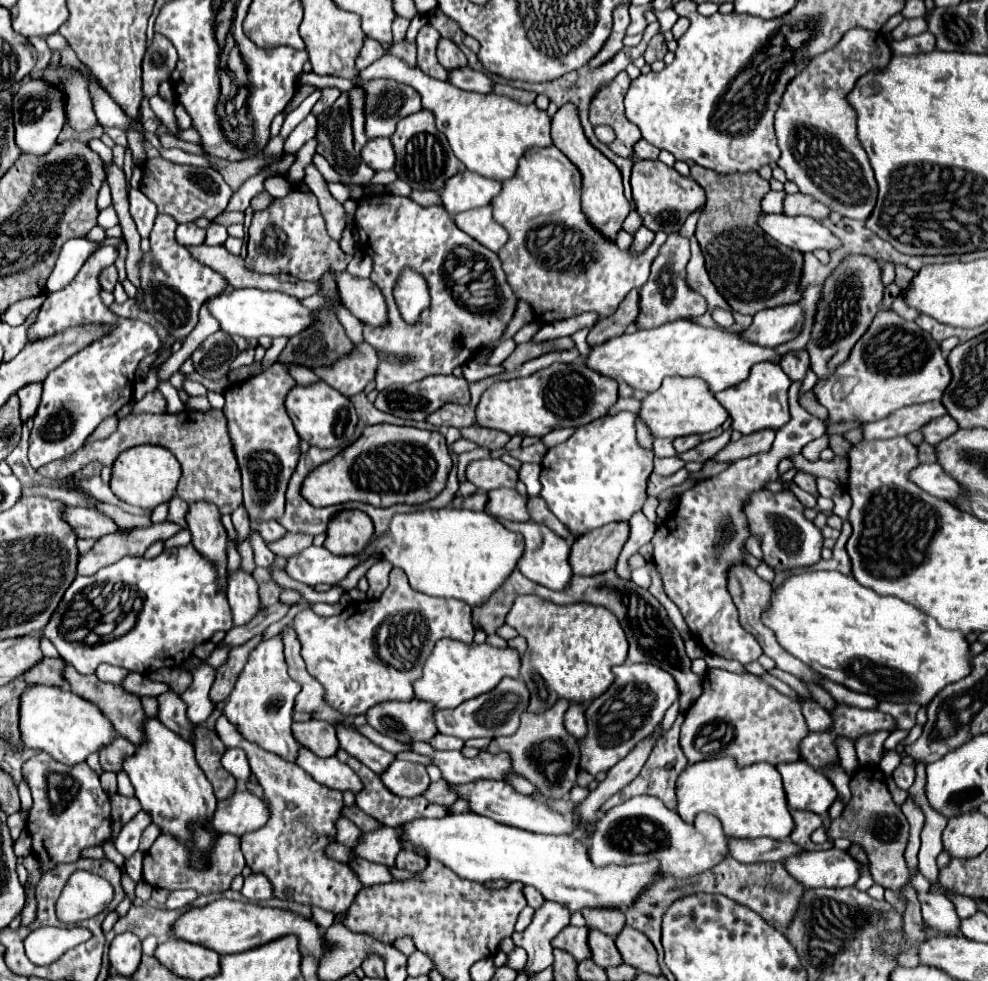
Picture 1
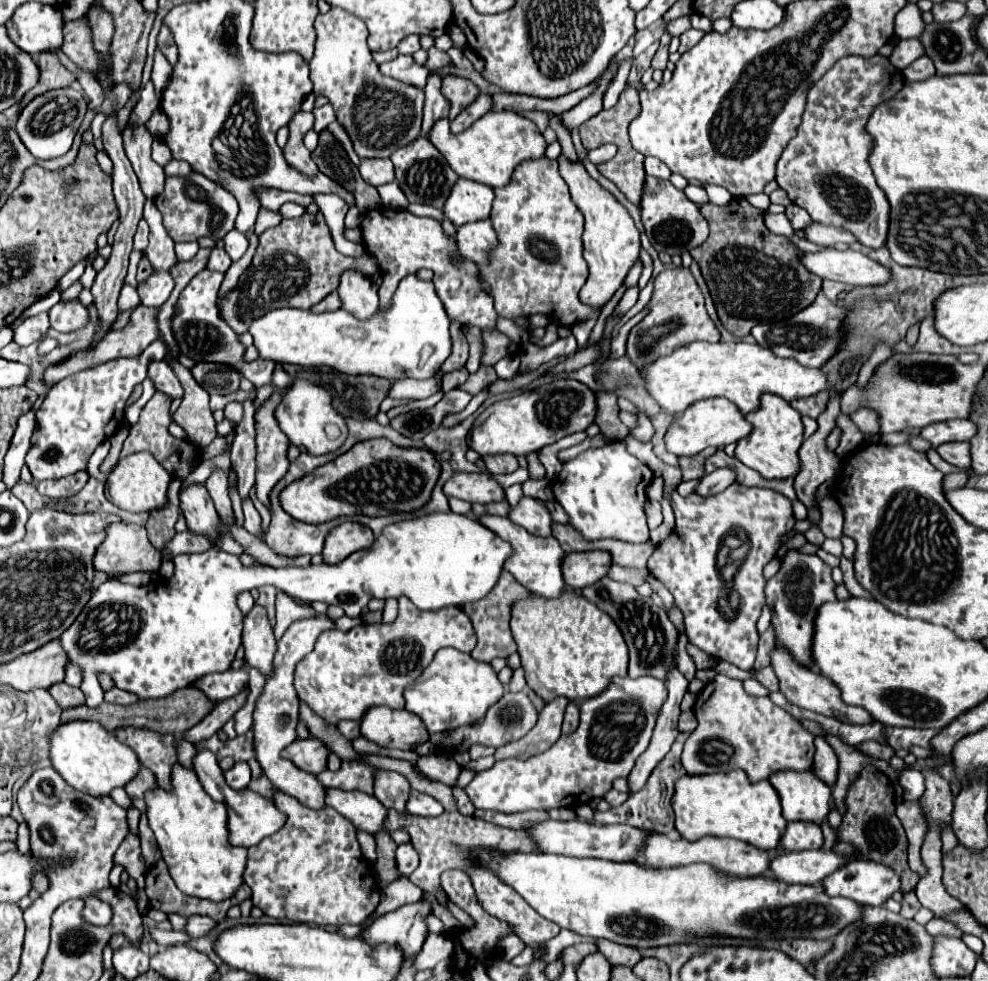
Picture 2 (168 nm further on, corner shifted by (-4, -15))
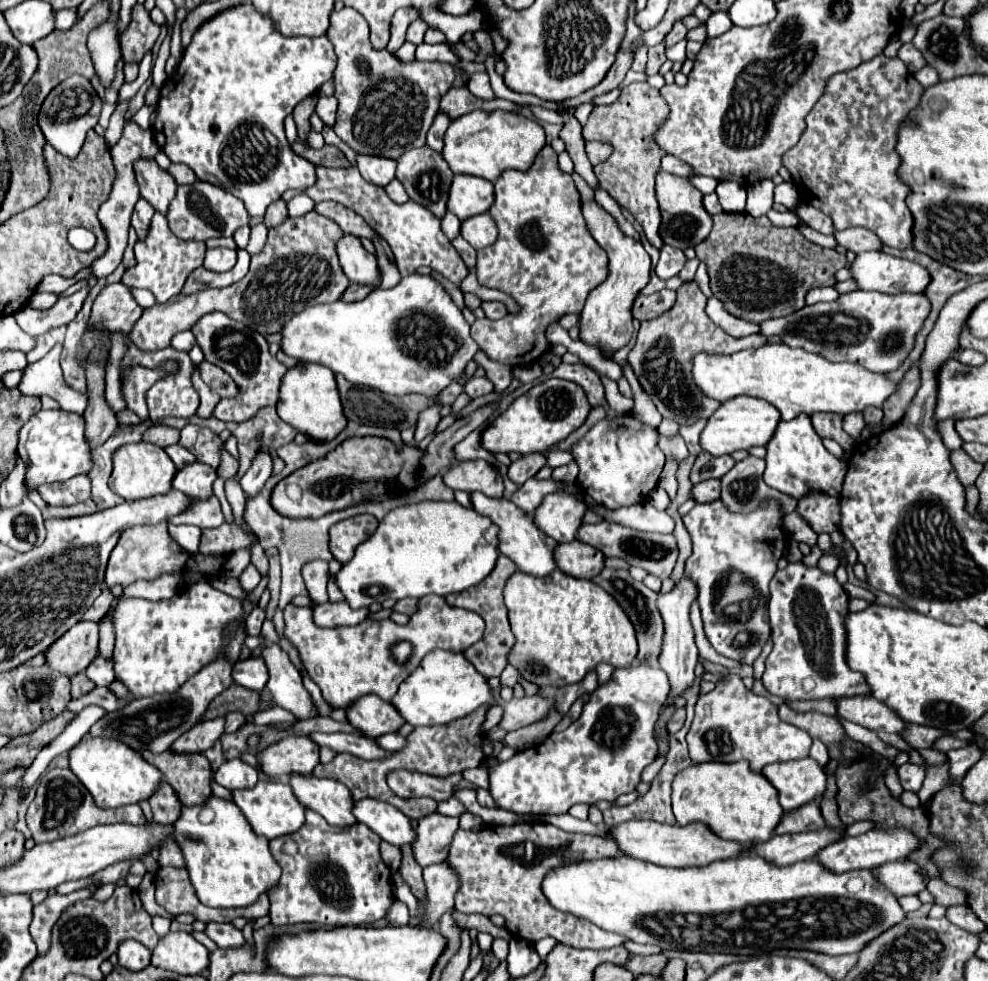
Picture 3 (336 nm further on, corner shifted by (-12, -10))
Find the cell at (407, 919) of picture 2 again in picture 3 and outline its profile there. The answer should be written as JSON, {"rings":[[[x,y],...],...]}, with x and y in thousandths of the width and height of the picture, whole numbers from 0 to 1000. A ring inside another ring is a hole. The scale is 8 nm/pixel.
{"rings":[[[445,879],[429,885],[429,899],[431,899],[431,915],[429,919],[423,919],[429,932],[419,942],[437,946],[445,938],[445,934],[460,924],[464,895],[451,879]]]}

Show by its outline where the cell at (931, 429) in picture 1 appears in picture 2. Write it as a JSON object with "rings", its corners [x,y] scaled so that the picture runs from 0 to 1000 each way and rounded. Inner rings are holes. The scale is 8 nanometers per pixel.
{"rings":[[[955,452],[951,456],[947,456],[947,460],[964,474],[980,478],[984,474],[984,466],[982,466],[982,452]]]}

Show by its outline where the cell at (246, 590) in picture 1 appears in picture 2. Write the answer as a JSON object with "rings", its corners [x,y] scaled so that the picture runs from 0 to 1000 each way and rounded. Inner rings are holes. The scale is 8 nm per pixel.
{"rings":[[[257,617],[257,621],[247,629],[245,657],[249,662],[249,678],[259,680],[269,692],[275,690],[279,651],[271,635],[269,621],[265,621],[263,617]]]}

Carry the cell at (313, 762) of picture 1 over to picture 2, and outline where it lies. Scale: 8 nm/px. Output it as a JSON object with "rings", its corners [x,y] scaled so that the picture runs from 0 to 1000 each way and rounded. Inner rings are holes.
{"rings":[[[330,804],[330,821],[338,823],[344,831],[354,835],[362,847],[370,847],[381,851],[389,845],[389,837],[393,827],[383,819],[379,810],[368,810],[366,806],[332,806]]]}

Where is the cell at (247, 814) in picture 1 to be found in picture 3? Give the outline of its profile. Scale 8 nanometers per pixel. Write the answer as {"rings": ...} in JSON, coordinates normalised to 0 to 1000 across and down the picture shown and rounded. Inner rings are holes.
{"rings":[[[281,795],[261,797],[255,805],[237,805],[235,815],[245,826],[255,846],[261,852],[267,852],[271,856],[296,850],[308,840],[308,822],[300,815],[300,811],[296,809],[296,803],[289,797],[281,797]]]}

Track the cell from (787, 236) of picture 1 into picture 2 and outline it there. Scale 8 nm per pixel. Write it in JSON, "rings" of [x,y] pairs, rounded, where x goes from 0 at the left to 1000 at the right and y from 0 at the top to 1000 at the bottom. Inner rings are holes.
{"rings":[[[840,252],[832,258],[814,258],[812,268],[824,280],[856,291],[885,293],[897,291],[903,284],[903,278],[895,270],[862,254],[846,256]]]}

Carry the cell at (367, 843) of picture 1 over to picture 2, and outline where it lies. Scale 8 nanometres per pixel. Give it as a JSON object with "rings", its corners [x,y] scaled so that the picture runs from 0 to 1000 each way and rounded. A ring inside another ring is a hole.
{"rings":[[[415,857],[403,861],[403,867],[401,867],[401,880],[403,880],[407,892],[413,894],[413,892],[423,884],[423,878],[425,878],[425,876],[423,876],[423,870],[421,870],[421,865],[417,863]]]}

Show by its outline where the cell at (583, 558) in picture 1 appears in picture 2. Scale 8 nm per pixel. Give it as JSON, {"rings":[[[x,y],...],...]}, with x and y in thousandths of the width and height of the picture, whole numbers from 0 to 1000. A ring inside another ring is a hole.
{"rings":[[[613,562],[575,564],[569,570],[569,588],[573,598],[587,602],[613,588],[617,576],[619,568],[615,568]]]}

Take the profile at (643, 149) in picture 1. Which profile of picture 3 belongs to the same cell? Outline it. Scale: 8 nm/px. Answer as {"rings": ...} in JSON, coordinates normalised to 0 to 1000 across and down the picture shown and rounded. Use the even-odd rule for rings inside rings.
{"rings":[[[674,157],[670,161],[670,173],[678,175],[678,177],[684,177],[684,179],[692,179],[692,181],[700,179],[700,171],[696,171],[696,167],[688,165],[684,159],[678,159],[678,157]]]}

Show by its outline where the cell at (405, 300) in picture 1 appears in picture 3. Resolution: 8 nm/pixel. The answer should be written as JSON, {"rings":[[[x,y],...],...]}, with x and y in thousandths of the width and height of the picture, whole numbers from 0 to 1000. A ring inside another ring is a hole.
{"rings":[[[417,279],[405,285],[399,294],[381,294],[368,306],[348,310],[346,306],[336,310],[320,310],[304,320],[298,320],[285,332],[283,355],[287,361],[304,369],[320,369],[332,373],[336,379],[346,381],[360,393],[374,393],[399,404],[423,400],[439,404],[451,396],[484,357],[484,351],[476,343],[476,330],[470,326],[466,314],[457,308],[449,292],[435,279]]]}

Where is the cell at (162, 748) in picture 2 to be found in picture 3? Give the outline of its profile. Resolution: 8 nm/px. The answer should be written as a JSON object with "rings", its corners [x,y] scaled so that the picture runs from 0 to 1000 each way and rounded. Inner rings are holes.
{"rings":[[[170,762],[164,769],[146,765],[144,771],[166,789],[166,795],[176,803],[184,820],[198,822],[215,809],[213,777],[206,769],[174,769]]]}

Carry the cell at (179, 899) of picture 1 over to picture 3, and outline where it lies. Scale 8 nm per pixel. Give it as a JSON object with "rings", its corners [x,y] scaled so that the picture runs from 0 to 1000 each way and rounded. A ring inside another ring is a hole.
{"rings":[[[209,940],[209,954],[213,958],[217,958],[223,966],[233,966],[233,964],[245,964],[247,962],[247,954],[245,954],[245,948],[237,946],[235,942],[227,940],[227,942],[221,942],[221,940]]]}

